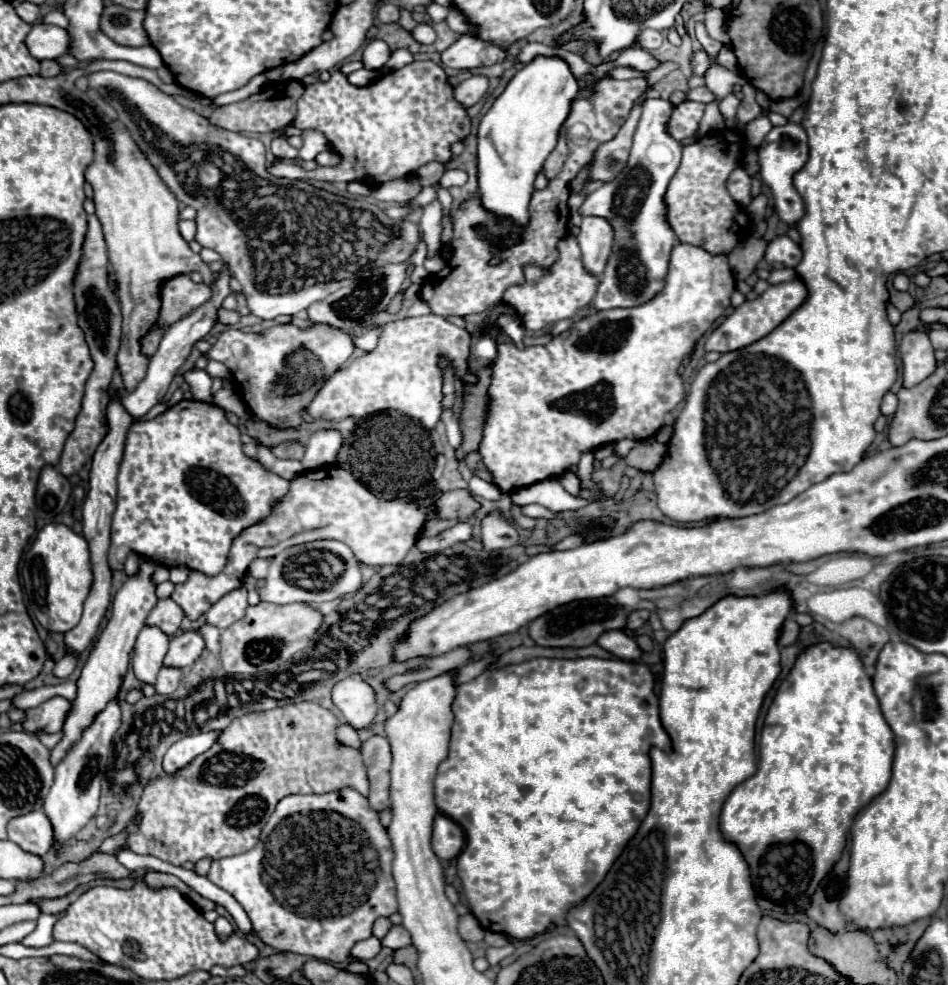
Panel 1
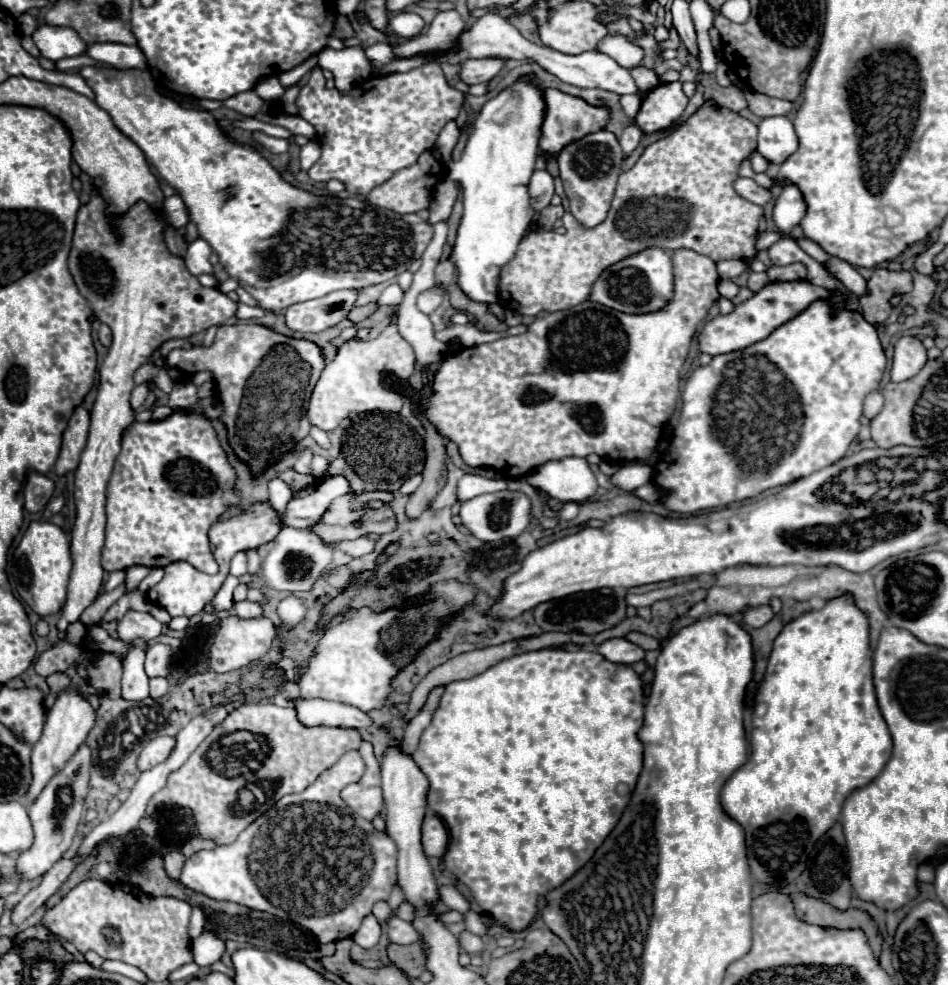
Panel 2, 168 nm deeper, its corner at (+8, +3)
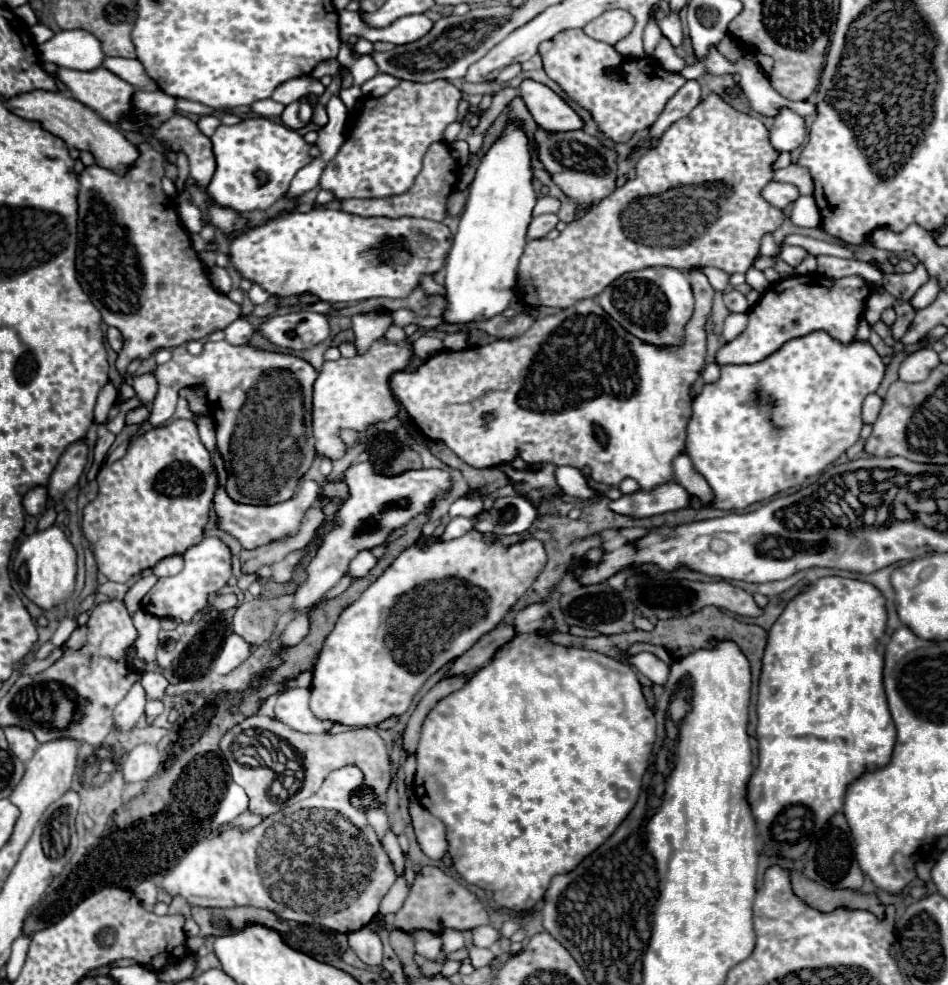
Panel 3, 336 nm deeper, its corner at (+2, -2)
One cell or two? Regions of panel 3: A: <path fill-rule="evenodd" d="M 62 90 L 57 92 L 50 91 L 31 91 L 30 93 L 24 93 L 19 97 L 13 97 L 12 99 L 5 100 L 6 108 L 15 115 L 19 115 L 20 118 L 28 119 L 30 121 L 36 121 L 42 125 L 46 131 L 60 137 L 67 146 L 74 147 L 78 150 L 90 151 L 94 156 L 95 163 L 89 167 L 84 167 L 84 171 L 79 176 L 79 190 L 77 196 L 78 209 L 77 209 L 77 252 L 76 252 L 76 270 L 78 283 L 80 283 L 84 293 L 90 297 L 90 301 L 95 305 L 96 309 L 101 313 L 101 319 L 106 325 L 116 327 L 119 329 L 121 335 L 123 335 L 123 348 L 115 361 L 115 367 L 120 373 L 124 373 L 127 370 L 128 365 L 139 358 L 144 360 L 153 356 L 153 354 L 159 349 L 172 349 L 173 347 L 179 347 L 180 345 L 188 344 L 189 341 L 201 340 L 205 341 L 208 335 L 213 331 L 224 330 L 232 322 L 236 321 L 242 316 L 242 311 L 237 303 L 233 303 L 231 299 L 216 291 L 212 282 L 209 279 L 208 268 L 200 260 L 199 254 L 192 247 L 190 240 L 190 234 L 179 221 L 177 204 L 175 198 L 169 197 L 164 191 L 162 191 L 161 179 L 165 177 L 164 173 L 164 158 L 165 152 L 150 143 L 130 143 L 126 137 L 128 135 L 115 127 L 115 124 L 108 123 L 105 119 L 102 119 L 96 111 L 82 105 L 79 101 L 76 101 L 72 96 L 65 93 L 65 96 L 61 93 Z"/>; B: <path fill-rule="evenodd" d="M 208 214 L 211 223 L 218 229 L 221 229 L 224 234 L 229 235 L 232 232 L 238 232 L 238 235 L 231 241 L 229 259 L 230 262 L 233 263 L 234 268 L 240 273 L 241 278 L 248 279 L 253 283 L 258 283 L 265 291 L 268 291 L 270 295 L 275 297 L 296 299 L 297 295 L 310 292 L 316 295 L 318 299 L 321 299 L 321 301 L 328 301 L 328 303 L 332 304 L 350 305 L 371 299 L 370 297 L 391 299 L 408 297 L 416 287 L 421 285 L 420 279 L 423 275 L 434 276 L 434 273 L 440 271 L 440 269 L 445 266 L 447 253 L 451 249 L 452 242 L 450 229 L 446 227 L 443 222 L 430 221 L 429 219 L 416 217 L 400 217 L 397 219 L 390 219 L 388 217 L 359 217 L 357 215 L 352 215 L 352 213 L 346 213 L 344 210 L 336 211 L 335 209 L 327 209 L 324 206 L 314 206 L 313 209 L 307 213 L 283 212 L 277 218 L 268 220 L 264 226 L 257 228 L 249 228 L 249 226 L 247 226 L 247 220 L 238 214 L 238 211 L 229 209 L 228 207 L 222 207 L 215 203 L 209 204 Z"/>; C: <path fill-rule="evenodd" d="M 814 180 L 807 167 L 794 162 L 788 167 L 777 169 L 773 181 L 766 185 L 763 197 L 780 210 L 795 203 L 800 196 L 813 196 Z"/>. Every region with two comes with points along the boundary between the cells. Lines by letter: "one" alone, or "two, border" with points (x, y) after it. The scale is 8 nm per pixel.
A: two, border (136, 143), (137, 157), (123, 173), (95, 164)
B: one
C: two, border (773, 180), (791, 182), (801, 195)

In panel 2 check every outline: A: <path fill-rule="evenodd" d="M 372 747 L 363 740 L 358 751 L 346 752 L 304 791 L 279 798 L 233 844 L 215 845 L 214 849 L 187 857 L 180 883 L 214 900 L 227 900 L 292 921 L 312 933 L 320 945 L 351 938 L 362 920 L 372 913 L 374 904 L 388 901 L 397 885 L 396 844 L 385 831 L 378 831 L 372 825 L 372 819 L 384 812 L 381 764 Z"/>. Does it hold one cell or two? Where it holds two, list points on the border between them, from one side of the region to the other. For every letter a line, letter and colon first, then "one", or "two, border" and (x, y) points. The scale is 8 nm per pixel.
A: two, border (358, 751), (364, 770), (359, 780), (350, 783), (340, 796), (356, 814), (371, 821)

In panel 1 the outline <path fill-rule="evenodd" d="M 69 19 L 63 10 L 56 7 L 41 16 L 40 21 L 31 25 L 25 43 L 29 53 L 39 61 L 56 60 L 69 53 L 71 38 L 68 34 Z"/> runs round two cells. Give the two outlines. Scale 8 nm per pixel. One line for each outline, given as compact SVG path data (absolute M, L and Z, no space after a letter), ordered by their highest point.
M56 7L45 14L43 17L40 18L41 22L44 24L56 25L58 27L62 27L62 29L67 29L69 26L69 19L64 15L63 10Z
M36 22L25 40L29 53L39 61L56 60L69 53L71 38L67 29Z

